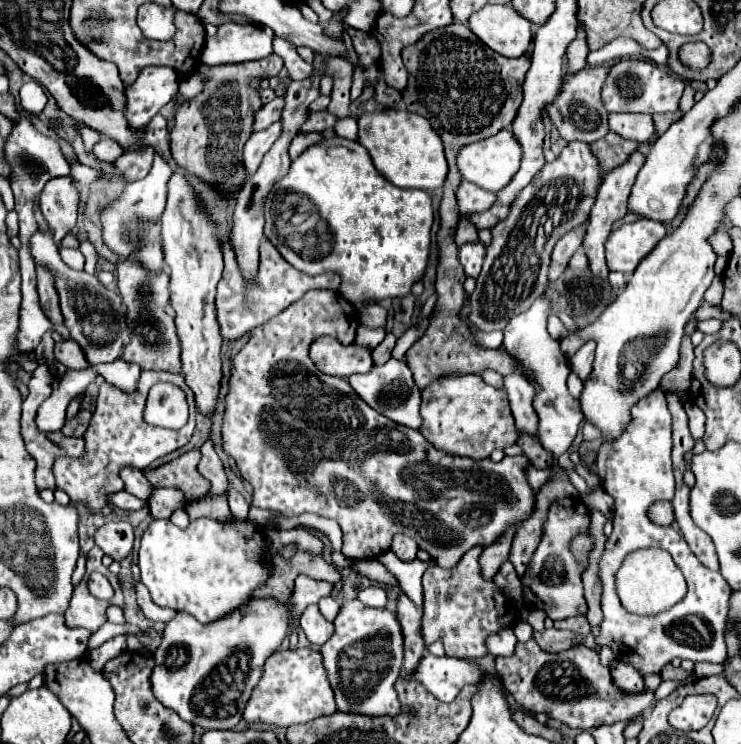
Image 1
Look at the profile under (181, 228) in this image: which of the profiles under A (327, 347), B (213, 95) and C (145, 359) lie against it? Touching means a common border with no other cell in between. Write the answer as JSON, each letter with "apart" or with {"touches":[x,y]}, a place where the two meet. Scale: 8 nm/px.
{"A":"apart","B":{"touches":[181,170]},"C":{"touches":[178,339]}}

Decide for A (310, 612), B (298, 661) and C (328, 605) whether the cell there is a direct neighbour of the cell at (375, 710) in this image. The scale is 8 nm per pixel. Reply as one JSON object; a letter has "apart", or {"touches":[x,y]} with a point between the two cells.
{"A":{"touches":[331,634]},"B":{"touches":[327,679]},"C":{"touches":[336,614]}}

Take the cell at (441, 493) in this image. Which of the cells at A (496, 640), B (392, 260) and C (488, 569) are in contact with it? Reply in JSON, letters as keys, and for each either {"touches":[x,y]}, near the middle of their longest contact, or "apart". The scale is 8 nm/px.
{"A":"apart","B":{"touches":[345,297]},"C":{"touches":[502,533]}}

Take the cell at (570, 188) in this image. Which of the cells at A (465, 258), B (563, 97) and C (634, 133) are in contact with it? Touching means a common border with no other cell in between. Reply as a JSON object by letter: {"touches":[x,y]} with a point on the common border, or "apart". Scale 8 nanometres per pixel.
{"A":{"touches":[482,264]},"B":{"touches":[578,141]},"C":"apart"}

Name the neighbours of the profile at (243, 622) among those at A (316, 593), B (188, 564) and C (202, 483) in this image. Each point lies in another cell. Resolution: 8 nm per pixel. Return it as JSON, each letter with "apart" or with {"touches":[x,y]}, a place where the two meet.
{"A":{"touches":[289,612]},"B":{"touches":[214,620]},"C":"apart"}

